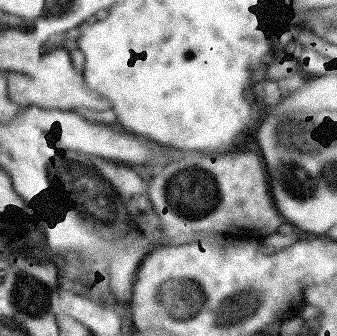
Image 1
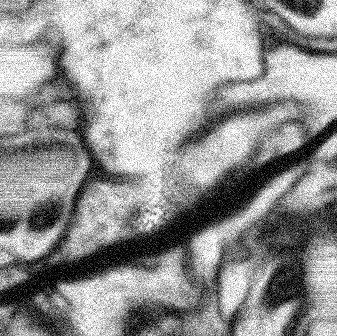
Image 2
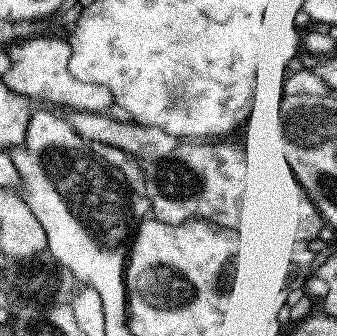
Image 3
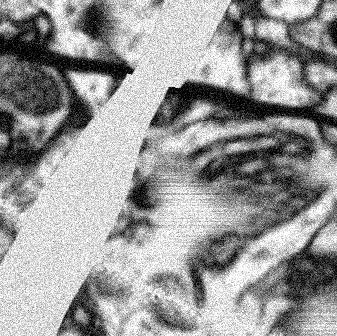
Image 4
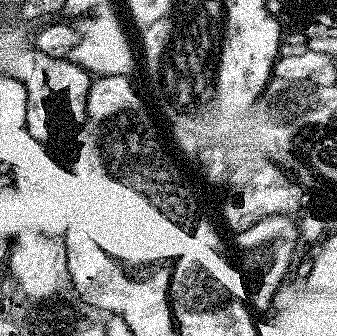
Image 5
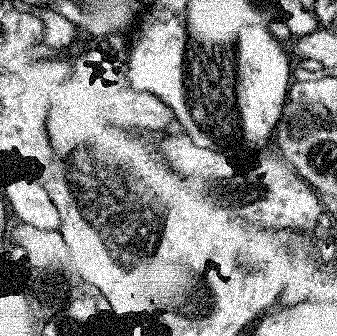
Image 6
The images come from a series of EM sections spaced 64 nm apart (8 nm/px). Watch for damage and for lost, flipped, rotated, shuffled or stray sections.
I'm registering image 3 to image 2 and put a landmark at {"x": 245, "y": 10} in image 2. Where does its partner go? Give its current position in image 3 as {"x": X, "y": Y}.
{"x": 82, "y": 14}

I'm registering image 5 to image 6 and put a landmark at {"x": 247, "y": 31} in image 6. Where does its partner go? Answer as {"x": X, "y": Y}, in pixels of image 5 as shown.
{"x": 240, "y": 11}

